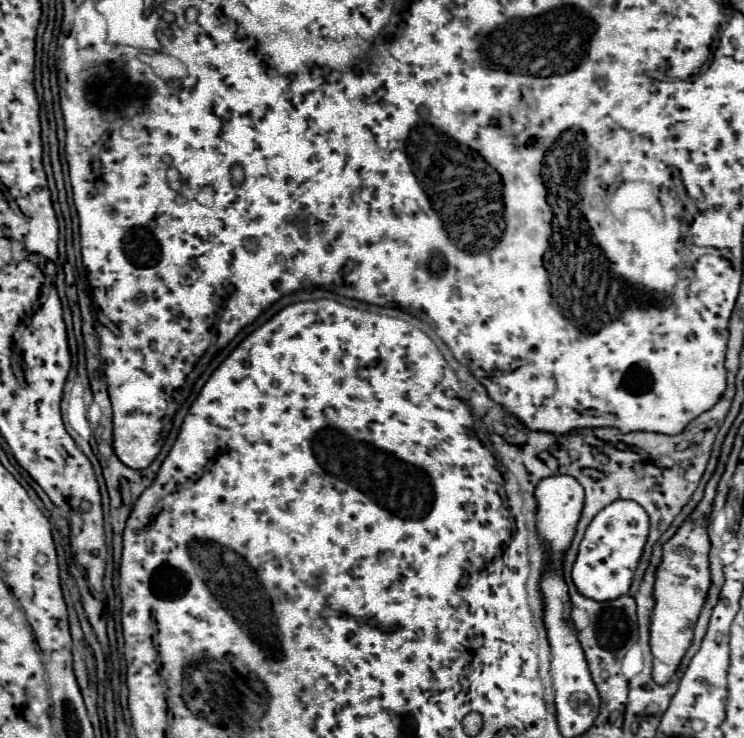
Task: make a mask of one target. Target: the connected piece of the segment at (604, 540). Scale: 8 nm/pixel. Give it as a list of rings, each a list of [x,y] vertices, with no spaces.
[[[614,501],[604,507],[588,525],[580,543],[578,559],[572,567],[572,579],[580,593],[596,601],[610,601],[630,589],[638,559],[648,537],[648,513],[636,501]]]

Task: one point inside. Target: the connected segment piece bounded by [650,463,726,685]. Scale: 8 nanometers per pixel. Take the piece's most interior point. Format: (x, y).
(682, 579)

